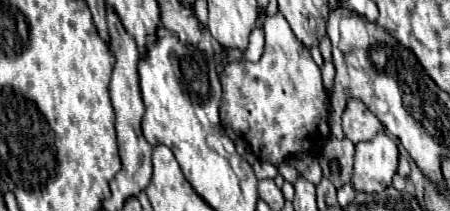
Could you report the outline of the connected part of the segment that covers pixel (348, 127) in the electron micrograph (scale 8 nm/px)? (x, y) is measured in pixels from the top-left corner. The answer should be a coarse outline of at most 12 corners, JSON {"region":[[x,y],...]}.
{"region":[[347,100],[343,132],[371,140],[383,124],[361,100]]}

